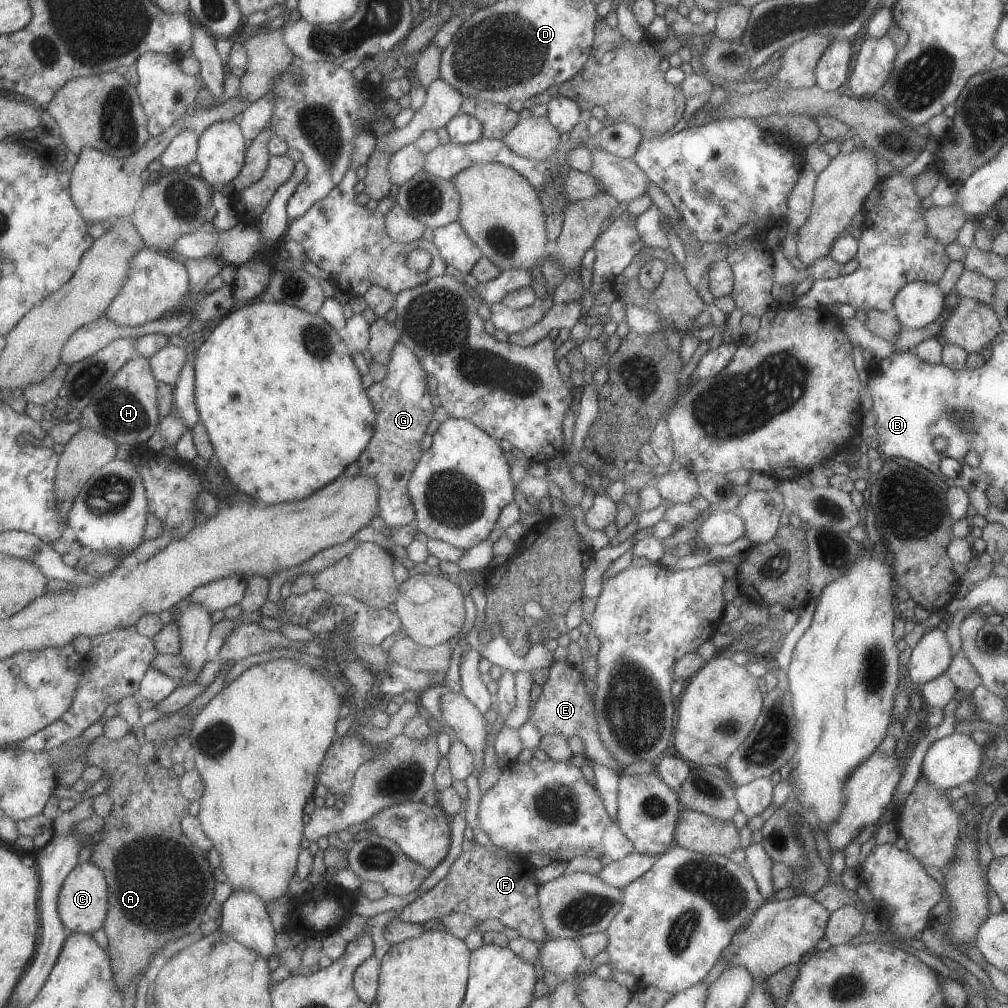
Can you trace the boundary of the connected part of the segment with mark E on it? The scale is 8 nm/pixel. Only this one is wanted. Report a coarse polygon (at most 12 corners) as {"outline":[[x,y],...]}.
{"outline":[[551,663],[529,718],[542,735],[577,736],[613,770],[598,737],[594,696],[573,665]]}

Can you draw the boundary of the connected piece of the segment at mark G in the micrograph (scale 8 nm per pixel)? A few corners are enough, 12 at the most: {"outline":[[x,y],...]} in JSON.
{"outline":[[398,342],[366,389],[376,421],[358,456],[387,530],[409,525],[406,486],[435,409]]}

